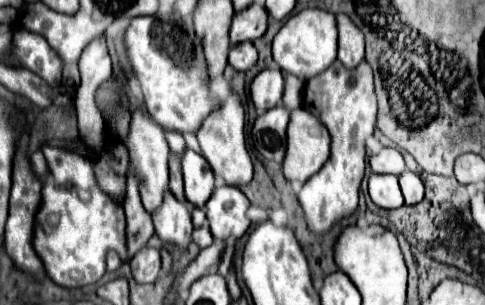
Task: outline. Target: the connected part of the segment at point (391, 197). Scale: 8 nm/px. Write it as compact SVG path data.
M372 174L370 176L370 198L380 208L400 208L404 204L398 178L392 174Z

